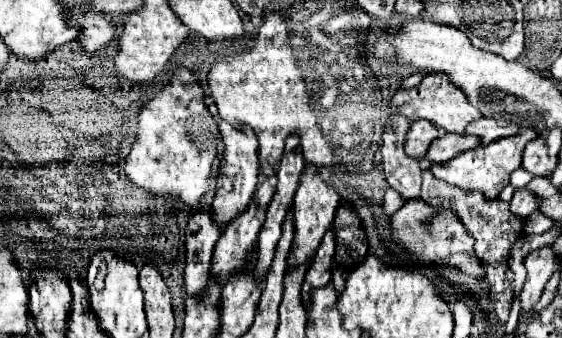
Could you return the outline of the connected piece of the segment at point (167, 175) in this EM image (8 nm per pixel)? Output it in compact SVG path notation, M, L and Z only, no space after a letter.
M189 69L175 71L171 83L157 93L139 111L137 141L127 157L125 173L137 187L163 199L173 199L189 207L197 207L211 187L213 161L221 155L219 129L215 117L203 103L203 89L197 85Z

